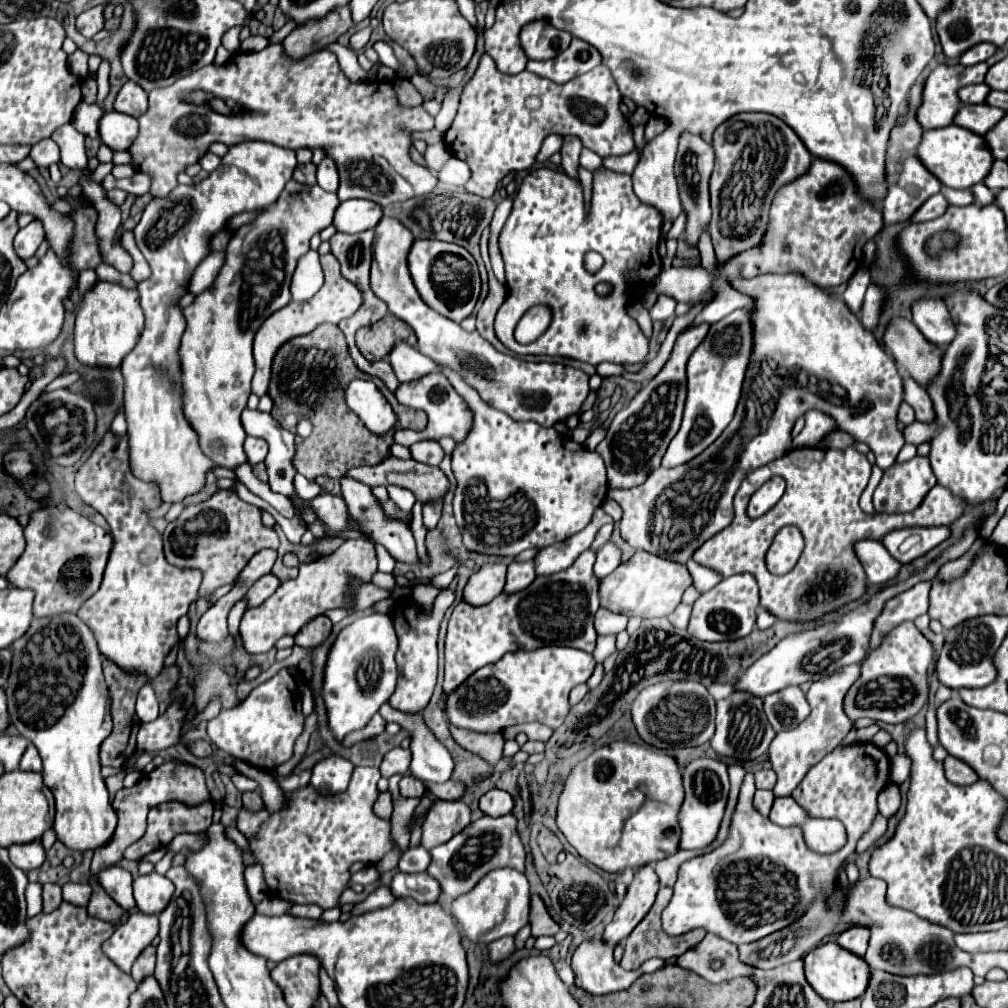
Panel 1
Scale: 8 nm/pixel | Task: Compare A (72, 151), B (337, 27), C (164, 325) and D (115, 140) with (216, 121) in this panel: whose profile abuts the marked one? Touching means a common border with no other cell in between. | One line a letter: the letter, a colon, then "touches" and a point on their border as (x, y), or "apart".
A: apart
B: touches (299, 60)
C: touches (266, 142)
D: touches (136, 135)

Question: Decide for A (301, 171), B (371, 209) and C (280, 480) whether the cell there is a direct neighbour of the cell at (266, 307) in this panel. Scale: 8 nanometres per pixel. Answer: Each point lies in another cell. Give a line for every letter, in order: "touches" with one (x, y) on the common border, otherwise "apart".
A: touches (303, 183)
B: touches (334, 212)
C: touches (241, 422)

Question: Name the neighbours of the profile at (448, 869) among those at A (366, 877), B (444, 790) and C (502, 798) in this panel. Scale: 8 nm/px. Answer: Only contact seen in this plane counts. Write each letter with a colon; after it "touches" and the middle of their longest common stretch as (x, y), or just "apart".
A: apart
B: apart
C: touches (497, 816)

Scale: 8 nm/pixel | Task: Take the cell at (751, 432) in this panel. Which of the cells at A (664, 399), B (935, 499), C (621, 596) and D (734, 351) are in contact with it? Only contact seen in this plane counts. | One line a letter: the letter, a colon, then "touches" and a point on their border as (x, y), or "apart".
A: touches (635, 486)
B: touches (733, 500)
C: touches (673, 560)
D: touches (737, 402)

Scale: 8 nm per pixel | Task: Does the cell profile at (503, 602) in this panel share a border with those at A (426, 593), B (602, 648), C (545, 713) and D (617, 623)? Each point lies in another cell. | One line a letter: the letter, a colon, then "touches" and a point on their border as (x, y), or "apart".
A: apart
B: touches (595, 644)
C: touches (515, 650)
D: touches (593, 621)

